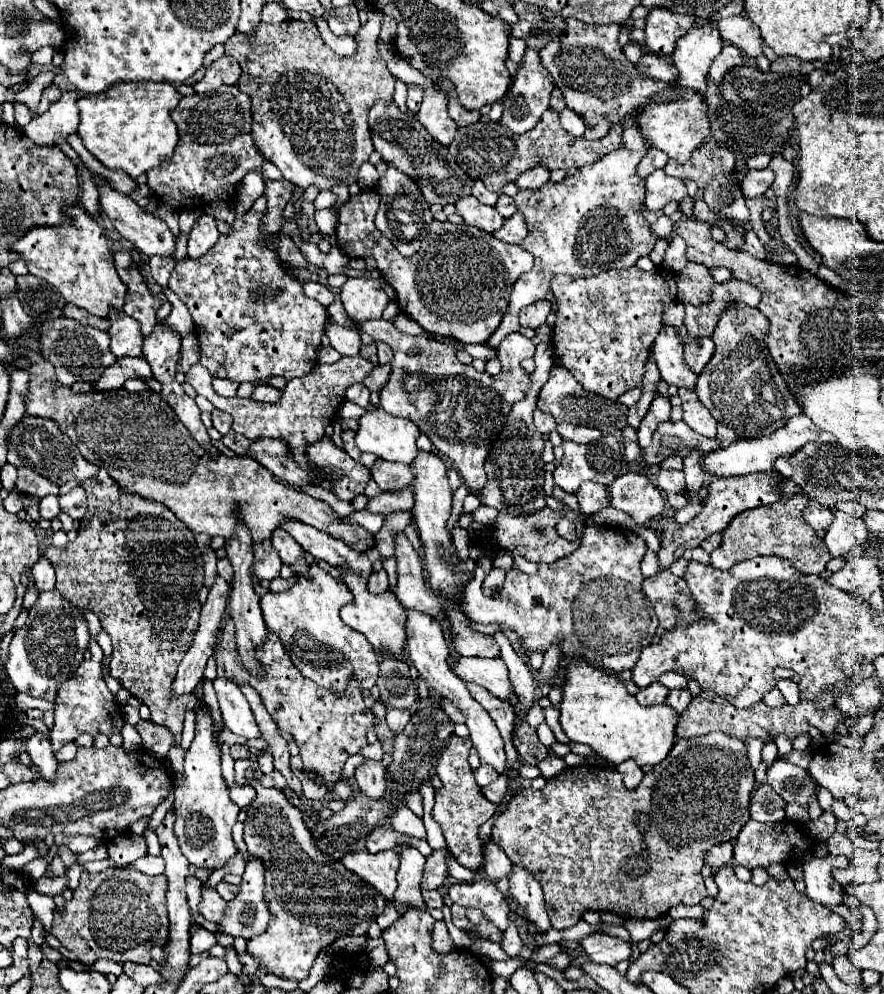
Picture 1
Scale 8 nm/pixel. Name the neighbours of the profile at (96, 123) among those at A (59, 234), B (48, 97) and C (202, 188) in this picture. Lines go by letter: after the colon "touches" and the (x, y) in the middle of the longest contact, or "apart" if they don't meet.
A: apart
B: apart
C: touches (178, 136)

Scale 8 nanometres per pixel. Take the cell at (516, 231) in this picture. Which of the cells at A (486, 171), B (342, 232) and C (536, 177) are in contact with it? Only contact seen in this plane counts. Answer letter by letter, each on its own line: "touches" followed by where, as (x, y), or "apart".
A: apart
B: touches (503, 241)
C: apart

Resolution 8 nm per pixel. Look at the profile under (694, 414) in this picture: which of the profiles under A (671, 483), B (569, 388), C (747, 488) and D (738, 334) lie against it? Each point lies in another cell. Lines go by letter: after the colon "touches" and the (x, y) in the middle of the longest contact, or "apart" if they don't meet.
A: apart
B: apart
C: apart
D: touches (705, 407)

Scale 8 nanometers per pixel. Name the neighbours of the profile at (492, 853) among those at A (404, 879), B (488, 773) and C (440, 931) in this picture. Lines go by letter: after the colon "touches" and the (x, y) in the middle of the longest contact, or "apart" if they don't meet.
A: apart
B: apart
C: apart

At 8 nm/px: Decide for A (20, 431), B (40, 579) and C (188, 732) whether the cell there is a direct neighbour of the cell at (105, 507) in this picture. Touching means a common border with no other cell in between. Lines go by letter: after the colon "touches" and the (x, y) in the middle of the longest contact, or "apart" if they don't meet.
A: touches (91, 477)
B: touches (53, 568)
C: touches (183, 723)

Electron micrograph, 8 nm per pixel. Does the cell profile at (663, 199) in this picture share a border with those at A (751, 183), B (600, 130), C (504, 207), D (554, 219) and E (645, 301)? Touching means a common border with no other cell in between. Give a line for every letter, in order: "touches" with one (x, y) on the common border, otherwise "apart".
A: apart
B: apart
C: apart
D: touches (644, 193)
E: apart

